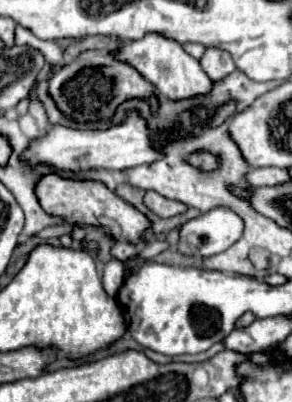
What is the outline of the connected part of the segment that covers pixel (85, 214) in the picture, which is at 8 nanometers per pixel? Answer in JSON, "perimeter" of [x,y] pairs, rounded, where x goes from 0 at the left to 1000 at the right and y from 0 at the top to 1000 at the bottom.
{"perimeter":[[[164,433],[130,453],[123,483],[130,483],[144,517],[171,537],[205,537],[226,557],[247,557],[247,562],[288,562],[288,567],[329,562],[336,557],[329,547],[342,547],[356,537],[356,542],[404,552],[404,562],[418,572],[411,592],[432,602],[452,602],[452,607],[493,602],[500,582],[521,577],[521,557],[486,527],[473,527],[452,507],[425,502],[411,488],[397,488],[356,458],[322,453],[322,448],[219,448],[199,433]]]}

